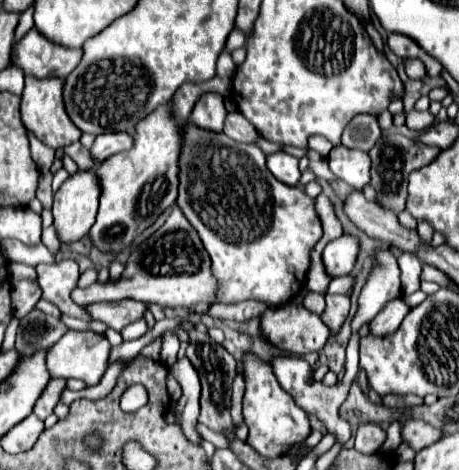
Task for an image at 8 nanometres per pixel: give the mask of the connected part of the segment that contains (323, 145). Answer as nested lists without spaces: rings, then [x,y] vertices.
[[[312,136],[312,138],[308,140],[308,148],[316,150],[322,158],[326,158],[326,156],[328,156],[328,152],[330,152],[334,146],[332,146],[332,144],[330,144],[330,140],[326,140],[324,136]]]

